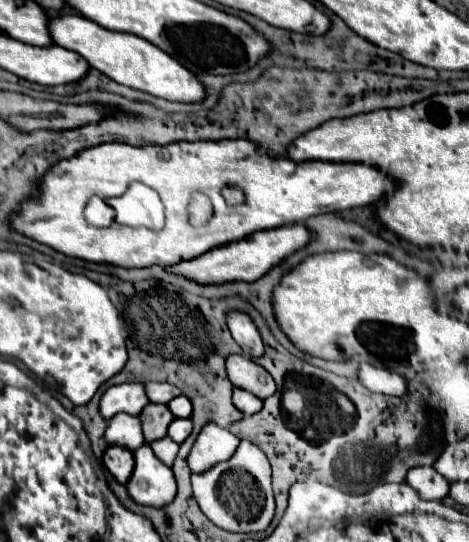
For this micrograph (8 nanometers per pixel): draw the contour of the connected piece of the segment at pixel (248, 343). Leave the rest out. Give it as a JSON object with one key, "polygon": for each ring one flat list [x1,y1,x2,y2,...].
{"polygon":[[230,312,228,314,228,328,232,332,232,338,240,344,240,348,244,352,248,352,254,358,258,358,258,356,264,354,262,338,260,338,254,322,246,314,242,314,242,312]]}

